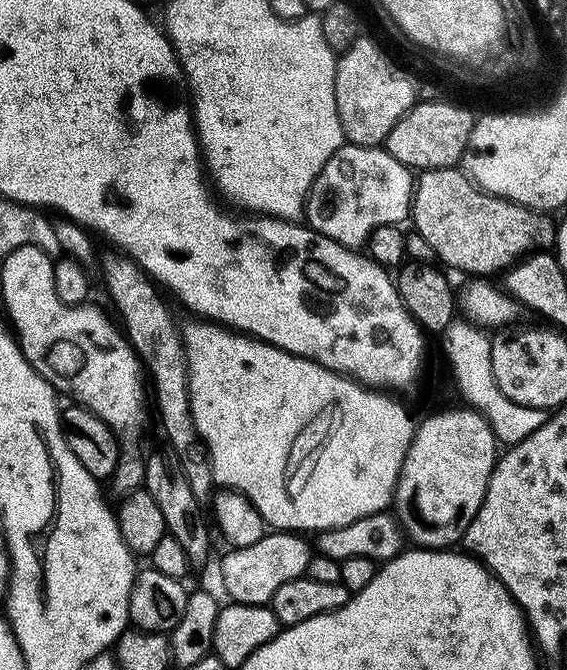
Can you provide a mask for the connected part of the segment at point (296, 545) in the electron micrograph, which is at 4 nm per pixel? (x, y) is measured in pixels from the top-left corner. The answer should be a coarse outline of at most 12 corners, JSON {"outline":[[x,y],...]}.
{"outline":[[265,535],[229,551],[224,588],[238,604],[271,605],[303,580],[305,537]]}

